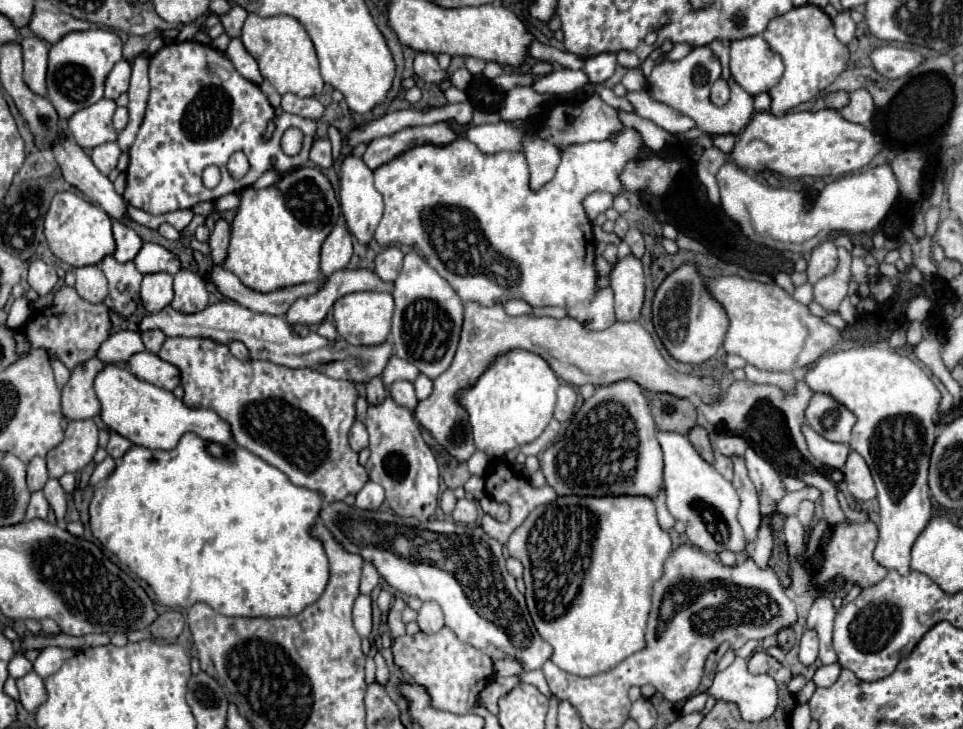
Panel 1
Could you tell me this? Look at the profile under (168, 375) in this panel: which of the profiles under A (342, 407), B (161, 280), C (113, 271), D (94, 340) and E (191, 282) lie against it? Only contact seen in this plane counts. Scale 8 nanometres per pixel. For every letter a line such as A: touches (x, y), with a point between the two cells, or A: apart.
A: touches (173, 364)
B: apart
C: apart
D: apart
E: apart

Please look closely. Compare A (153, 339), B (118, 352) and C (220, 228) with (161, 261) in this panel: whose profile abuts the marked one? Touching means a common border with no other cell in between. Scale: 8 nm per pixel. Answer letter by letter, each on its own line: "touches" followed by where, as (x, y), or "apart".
A: apart
B: apart
C: apart

